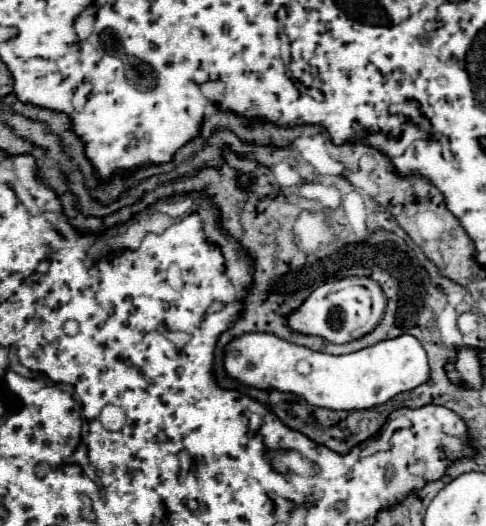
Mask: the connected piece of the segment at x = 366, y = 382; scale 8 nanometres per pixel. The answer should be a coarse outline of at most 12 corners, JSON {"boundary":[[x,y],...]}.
{"boundary":[[273,334],[231,340],[225,368],[311,406],[365,410],[429,380],[411,334],[343,356]]}

